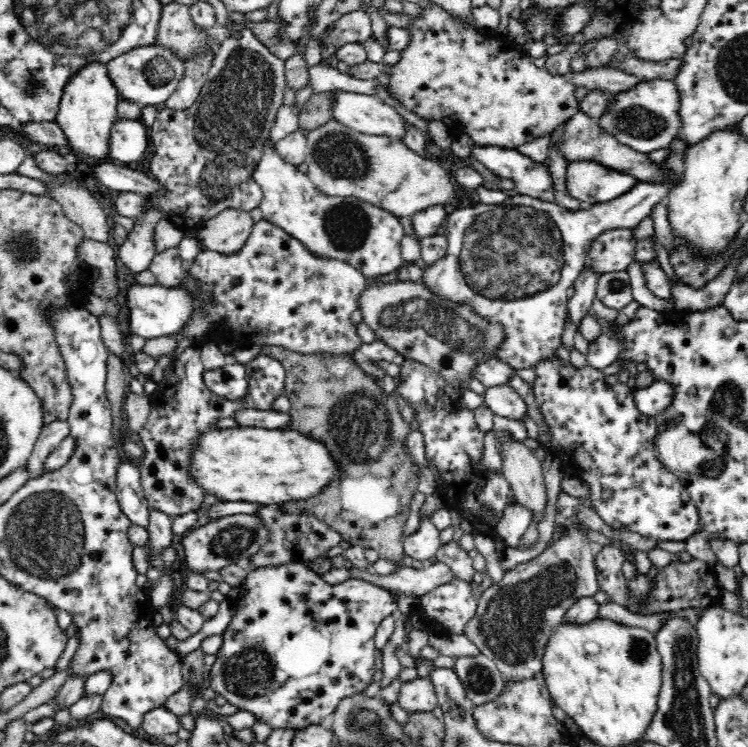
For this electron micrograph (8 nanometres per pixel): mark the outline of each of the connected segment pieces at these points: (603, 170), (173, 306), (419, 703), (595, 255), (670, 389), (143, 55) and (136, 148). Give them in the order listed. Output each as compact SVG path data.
M590 159L568 160L566 172L566 194L568 198L581 202L583 207L618 198L637 182L629 174Z
M129 285L124 292L124 306L128 310L128 327L131 334L137 334L144 339L171 336L179 333L192 314L192 297L184 289L166 289L162 285Z
M426 677L402 683L398 702L406 712L432 712L439 704L435 688Z
M612 230L602 234L593 245L588 258L588 264L601 275L608 272L626 271L634 262L636 241L633 231Z
M655 380L650 386L640 389L634 394L638 410L647 417L655 417L664 412L674 400L674 385L666 380Z
M156 43L152 46L140 46L126 54L118 55L105 64L106 74L112 81L119 96L140 105L155 106L165 102L175 92L177 82L184 72L183 60L176 57L174 49Z
M118 118L110 132L110 159L129 164L142 158L148 146L149 133L141 121Z

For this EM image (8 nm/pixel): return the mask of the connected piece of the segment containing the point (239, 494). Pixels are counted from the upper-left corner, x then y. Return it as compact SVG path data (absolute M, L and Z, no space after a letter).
M239 426L237 429L217 428L202 434L196 450L192 452L190 471L206 493L216 494L222 502L246 502L269 506L284 505L287 502L298 503L318 496L326 486L340 478L342 467L336 464L330 449L326 448L326 443L296 429L266 430Z

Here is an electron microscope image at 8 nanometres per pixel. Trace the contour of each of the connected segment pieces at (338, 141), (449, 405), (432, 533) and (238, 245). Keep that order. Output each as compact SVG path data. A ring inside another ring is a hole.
M330 120L305 135L308 176L331 197L356 197L396 217L412 216L430 206L458 206L462 202L455 180L439 160L412 150L402 140L362 134Z
M377 340L371 344L362 343L359 349L372 362L386 360L398 366L400 376L397 378L400 382L396 383L394 392L412 407L413 418L418 422L417 430L422 434L427 466L438 472L437 493L447 503L449 511L458 512L466 522L476 529L481 529L481 532L491 538L492 542L496 542L495 550L500 556L502 551L511 546L502 540L496 526L504 518L505 513L511 507L517 506L519 502L514 497L514 491L504 475L482 463L485 431L478 429L474 411L464 406L461 388L450 385L438 372L400 354L384 341ZM487 513L492 513L491 523L486 521L489 517Z
M420 517L419 529L403 540L405 556L414 560L427 562L440 549L440 530L434 525L431 517Z
M224 209L205 221L196 237L204 249L220 254L234 254L246 244L253 225L248 211Z

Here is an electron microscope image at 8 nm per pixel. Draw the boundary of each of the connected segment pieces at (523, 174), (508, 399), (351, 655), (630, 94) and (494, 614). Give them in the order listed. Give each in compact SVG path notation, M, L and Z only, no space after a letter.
M474 144L469 158L482 163L482 166L502 179L512 179L520 194L556 203L555 195L552 194L552 179L546 167L520 153L518 149Z
M508 383L487 386L483 392L483 402L496 416L518 420L527 412L526 405Z
M288 562L284 566L270 566L268 568L258 568L249 571L243 586L247 593L238 601L234 602L235 614L228 628L223 632L223 643L216 655L215 663L206 675L207 684L216 692L221 694L232 705L238 707L240 711L248 710L259 717L261 722L270 725L271 728L294 728L304 729L308 726L319 725L326 716L337 710L340 701L352 694L359 694L363 688L372 683L372 676L376 672L374 666L374 634L376 628L384 618L388 618L397 610L395 595L380 586L364 579L349 577L344 582L337 585L330 585L316 574L314 570L306 568L302 563Z
M653 78L649 81L638 81L614 93L602 114L594 118L594 121L598 125L600 134L602 132L609 134L624 146L629 146L638 152L648 153L668 148L675 140L680 124L677 115L678 107L678 91L673 81Z
M567 526L567 532L556 542L551 542L544 551L529 561L517 564L503 573L503 577L492 583L476 599L474 616L462 629L462 634L478 648L479 652L488 655L499 668L504 678L520 680L539 675L542 668L544 646L559 622L565 620L568 609L582 597L593 597L600 592L598 571L590 551L590 543L581 531Z

